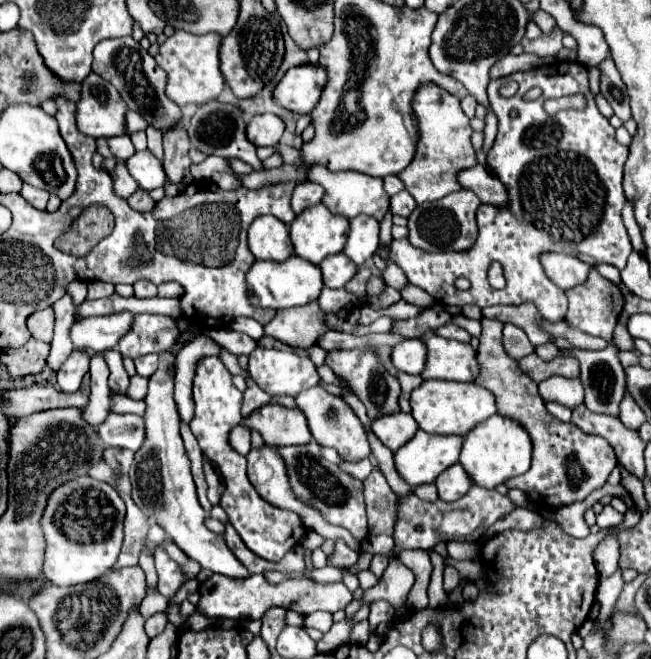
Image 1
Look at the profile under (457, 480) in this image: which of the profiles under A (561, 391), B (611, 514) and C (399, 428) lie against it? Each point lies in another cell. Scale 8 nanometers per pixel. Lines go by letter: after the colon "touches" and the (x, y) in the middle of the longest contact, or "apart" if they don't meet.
A: apart
B: apart
C: apart

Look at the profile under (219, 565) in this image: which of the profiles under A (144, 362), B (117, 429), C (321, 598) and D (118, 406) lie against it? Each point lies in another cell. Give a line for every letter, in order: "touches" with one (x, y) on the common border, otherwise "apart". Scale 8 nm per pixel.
A: touches (157, 365)
B: touches (144, 434)
C: touches (230, 576)
D: touches (145, 408)

